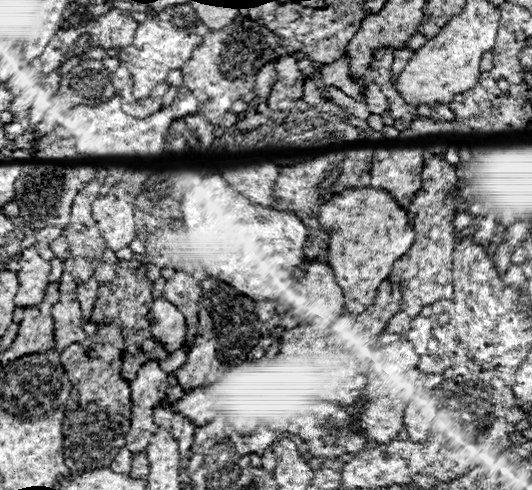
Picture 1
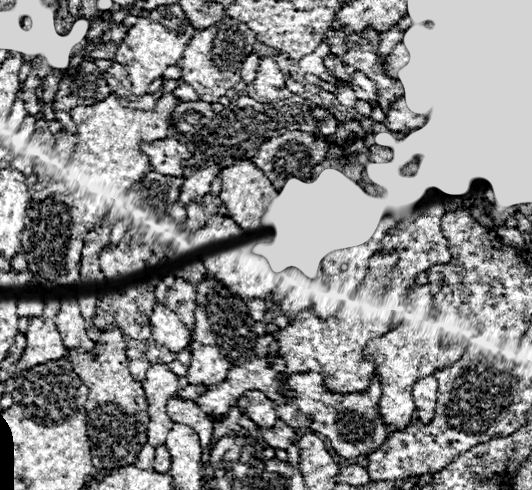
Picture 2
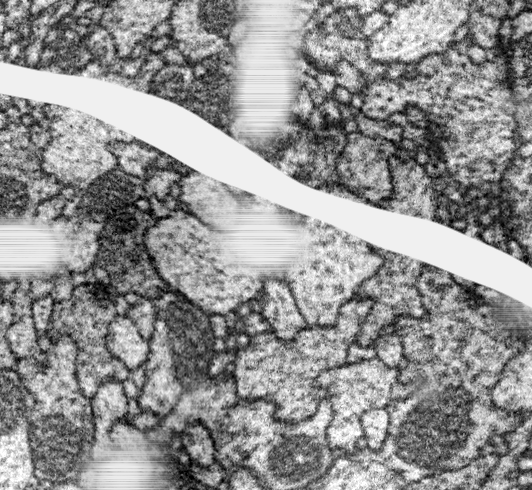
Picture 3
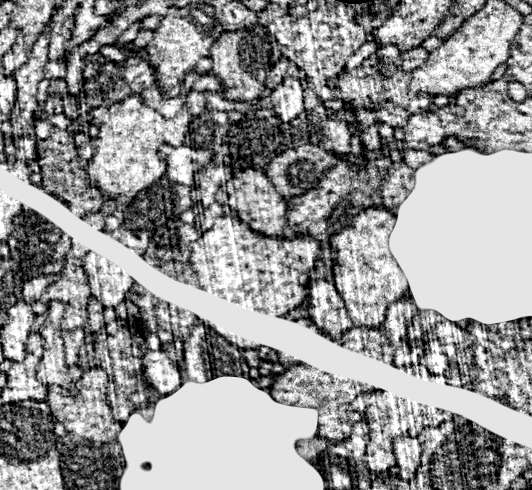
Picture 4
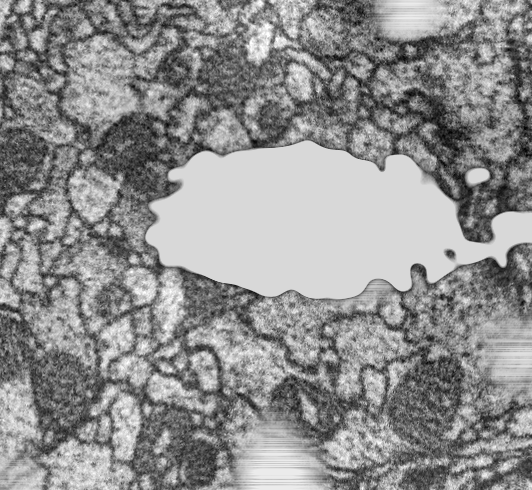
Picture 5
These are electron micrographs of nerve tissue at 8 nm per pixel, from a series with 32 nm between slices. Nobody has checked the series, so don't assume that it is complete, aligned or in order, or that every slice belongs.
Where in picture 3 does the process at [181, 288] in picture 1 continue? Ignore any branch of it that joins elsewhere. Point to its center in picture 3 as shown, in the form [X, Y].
[143, 313]

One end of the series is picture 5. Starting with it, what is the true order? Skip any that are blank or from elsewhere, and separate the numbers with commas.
5, 4, 3, 2, 1

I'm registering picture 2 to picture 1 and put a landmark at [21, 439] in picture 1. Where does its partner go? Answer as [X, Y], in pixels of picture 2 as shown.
[48, 443]

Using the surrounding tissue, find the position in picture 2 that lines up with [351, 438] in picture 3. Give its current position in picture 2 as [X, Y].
[404, 409]

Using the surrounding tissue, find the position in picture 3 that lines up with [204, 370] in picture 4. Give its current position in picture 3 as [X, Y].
[172, 337]

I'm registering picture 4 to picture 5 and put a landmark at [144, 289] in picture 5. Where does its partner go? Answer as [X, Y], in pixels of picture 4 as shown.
[168, 373]

